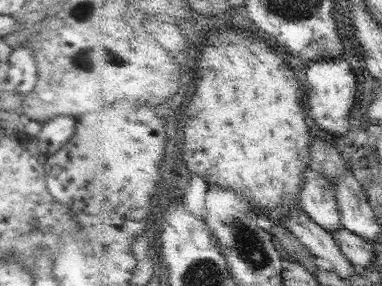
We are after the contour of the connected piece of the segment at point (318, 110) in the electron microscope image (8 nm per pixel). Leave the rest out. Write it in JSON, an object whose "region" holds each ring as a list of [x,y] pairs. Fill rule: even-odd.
{"region":[[[346,58],[319,61],[307,67],[307,76],[309,83],[307,102],[318,127],[328,136],[333,135],[333,138],[349,136],[352,130],[353,109],[357,105],[359,95],[359,77],[353,71],[351,63]]]}

